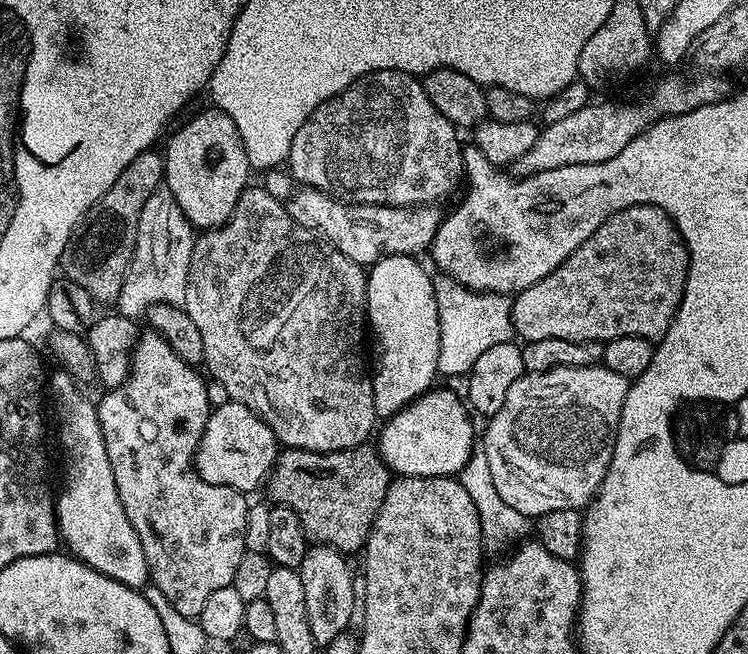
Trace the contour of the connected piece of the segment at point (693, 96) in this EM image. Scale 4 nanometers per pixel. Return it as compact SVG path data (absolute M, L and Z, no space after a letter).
M700 74L697 80L687 80L684 76L664 76L641 104L588 104L569 116L560 116L553 124L543 125L538 142L534 142L534 146L530 146L530 150L516 160L515 175L533 176L546 170L558 170L558 166L606 162L654 122L725 99L730 89L724 80L727 79L720 74Z

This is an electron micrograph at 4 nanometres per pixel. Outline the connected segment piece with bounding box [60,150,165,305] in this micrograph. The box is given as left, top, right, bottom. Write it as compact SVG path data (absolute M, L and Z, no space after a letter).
M156 150L138 154L138 158L118 174L118 182L114 182L114 186L110 186L110 190L106 190L106 194L102 194L102 198L98 198L72 227L60 259L60 268L67 279L73 280L101 305L111 305L118 298L134 254L142 206L146 206L146 198L150 198L150 194L164 183L163 155Z

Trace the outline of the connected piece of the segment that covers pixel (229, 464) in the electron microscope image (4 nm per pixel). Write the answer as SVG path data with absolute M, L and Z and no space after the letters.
M229 402L209 411L194 463L196 473L207 484L230 486L239 492L252 494L259 484L261 487L267 481L277 455L278 441L266 422L259 420L246 406Z

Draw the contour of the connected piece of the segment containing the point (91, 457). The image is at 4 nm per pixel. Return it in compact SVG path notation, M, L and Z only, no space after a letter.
M56 370L53 376L51 373L50 392L51 395L52 392L56 395L56 400L60 403L60 444L64 447L64 493L55 497L56 527L60 529L63 547L75 559L106 574L106 578L114 578L114 582L122 582L140 590L150 580L146 554L142 554L142 542L138 542L138 534L134 534L134 526L130 526L130 518L126 518L126 510L122 510L122 502L118 498L114 482L114 472L110 470L110 458L106 458L106 444L102 438L96 404L88 401L79 390L81 391L77 381L67 372Z

